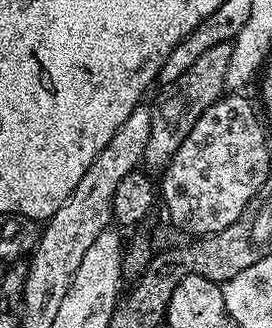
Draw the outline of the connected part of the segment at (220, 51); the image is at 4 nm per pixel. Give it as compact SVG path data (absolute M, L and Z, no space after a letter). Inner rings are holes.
M232 42L218 43L199 56L190 68L174 83L163 86L160 94L150 102L150 137L146 142L143 164L149 170L163 171L172 162L174 151L182 145L182 139L190 133L190 127L198 123L202 111L225 96L228 83L228 64L231 61Z

